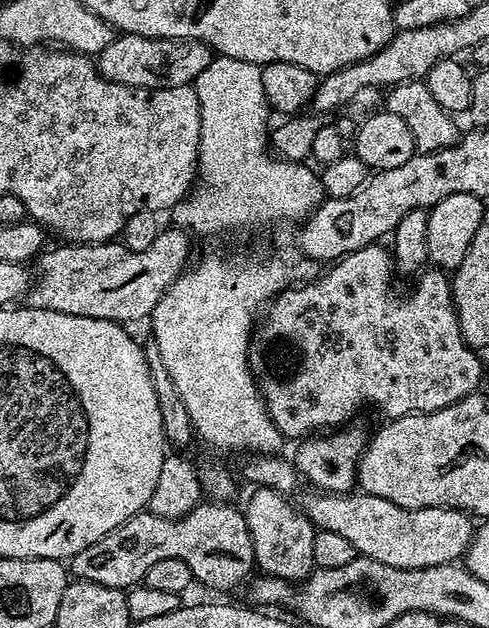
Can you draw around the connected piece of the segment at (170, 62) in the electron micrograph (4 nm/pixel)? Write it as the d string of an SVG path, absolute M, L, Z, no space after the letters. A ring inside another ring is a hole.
M124 32L115 35L108 46L98 53L96 63L98 72L108 82L116 82L120 86L136 86L137 88L175 88L181 84L193 85L194 79L208 70L208 66L214 60L215 53L204 42L199 40L173 40L172 38L160 38L159 36L145 36L144 34L132 34ZM147 52L146 60L138 60Z

